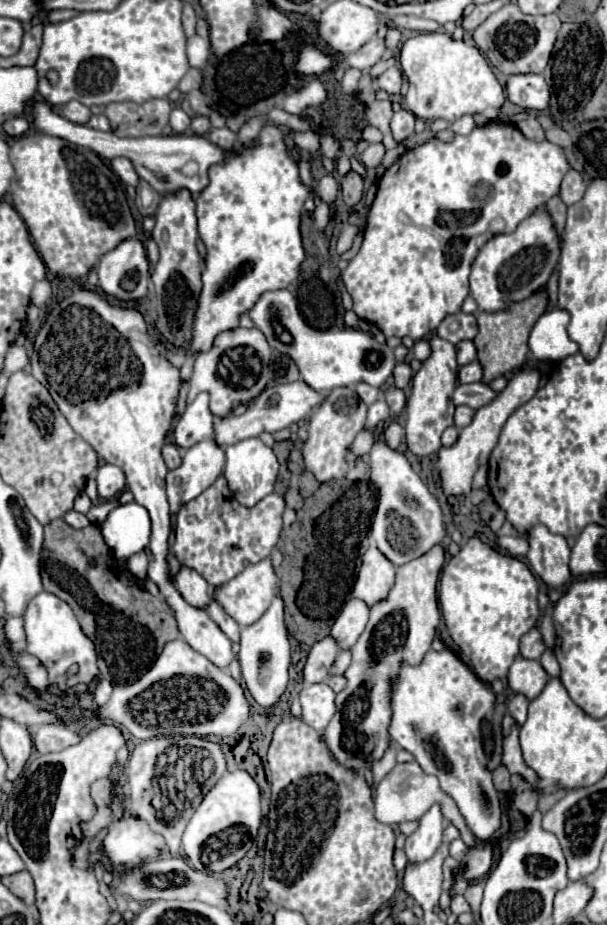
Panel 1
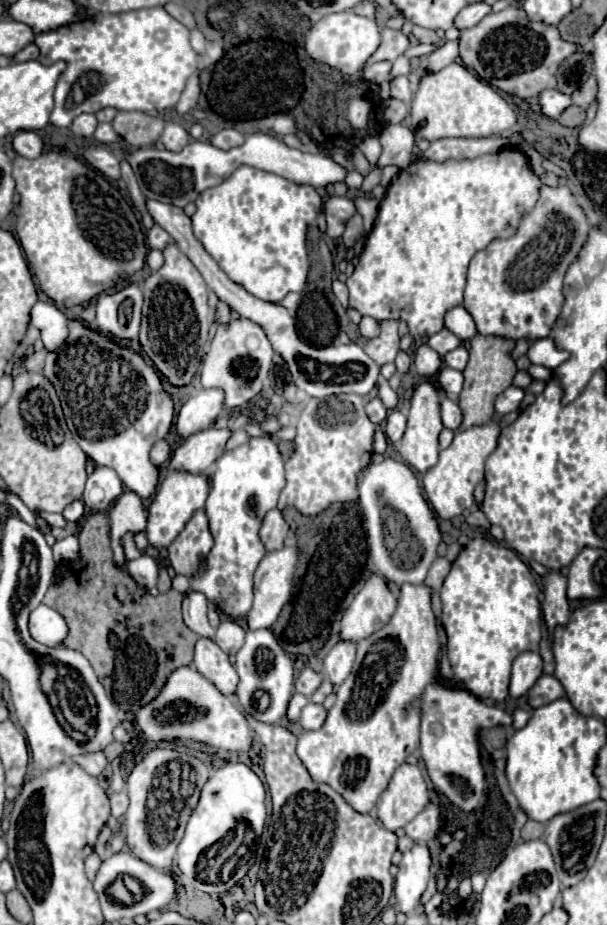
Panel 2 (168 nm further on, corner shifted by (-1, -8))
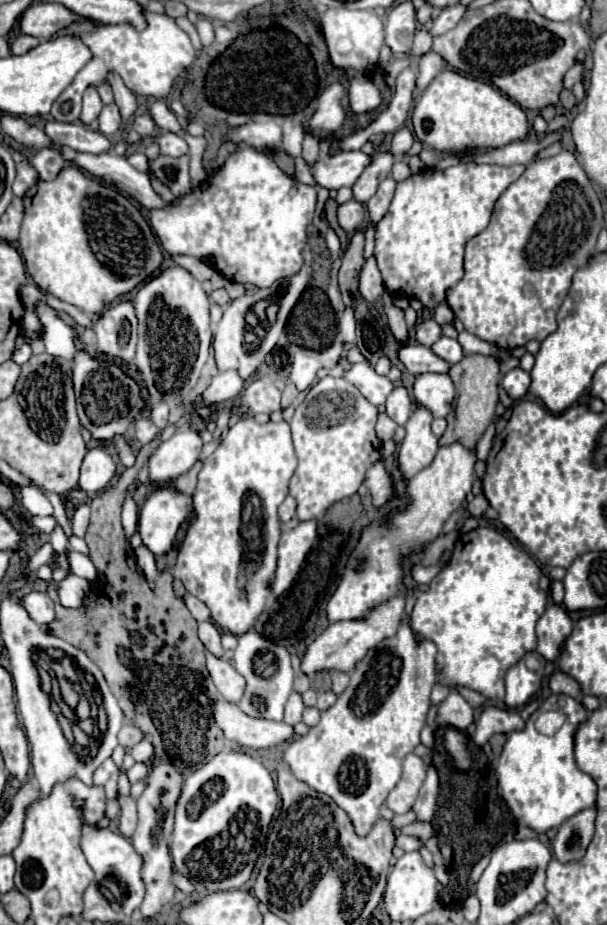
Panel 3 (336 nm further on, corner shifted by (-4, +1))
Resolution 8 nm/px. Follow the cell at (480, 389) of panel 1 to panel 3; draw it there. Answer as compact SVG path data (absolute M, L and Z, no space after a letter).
M515 367L513 371L507 373L507 395L511 399L515 401L521 399L529 391L529 385L531 385L531 377L521 367Z

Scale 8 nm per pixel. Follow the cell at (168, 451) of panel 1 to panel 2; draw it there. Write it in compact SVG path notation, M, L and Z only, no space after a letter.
M158 440L154 446L152 446L152 450L150 450L150 460L156 464L156 466L162 466L162 464L166 464L168 460L170 460L170 446L168 446L168 442L166 440Z

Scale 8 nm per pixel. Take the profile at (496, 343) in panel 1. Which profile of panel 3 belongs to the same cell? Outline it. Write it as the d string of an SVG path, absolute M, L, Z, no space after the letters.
M465 355L459 363L451 365L449 377L457 389L457 397L453 403L453 413L447 417L449 425L445 435L441 437L443 443L461 441L465 447L475 447L475 443L481 439L483 431L491 423L497 403L499 403L499 383L501 383L501 371L499 371L499 359L493 355Z

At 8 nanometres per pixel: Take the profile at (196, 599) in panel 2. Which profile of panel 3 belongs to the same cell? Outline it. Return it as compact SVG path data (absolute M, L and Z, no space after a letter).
M201 621L199 623L199 639L203 641L203 645L207 647L207 651L211 651L213 655L223 657L223 647L221 647L221 639L219 639L219 629L213 621Z

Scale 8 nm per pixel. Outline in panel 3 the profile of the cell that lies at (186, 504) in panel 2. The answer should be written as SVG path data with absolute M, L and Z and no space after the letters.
M159 485L149 493L139 511L139 533L153 555L171 549L181 523L191 511L191 495L177 491L173 485Z

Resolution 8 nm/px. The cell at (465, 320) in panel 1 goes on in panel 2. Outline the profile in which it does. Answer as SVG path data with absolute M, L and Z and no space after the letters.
M442 328L440 332L432 334L432 336L428 338L428 342L426 342L426 344L428 344L432 350L436 350L440 356L444 356L446 352L450 352L450 350L458 348L458 346L460 346L460 340L458 340L450 330Z

